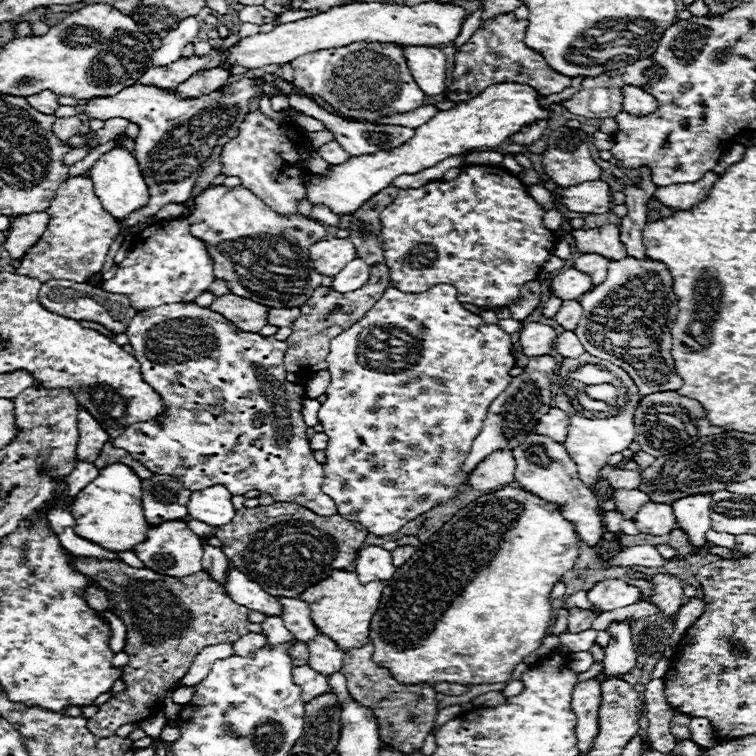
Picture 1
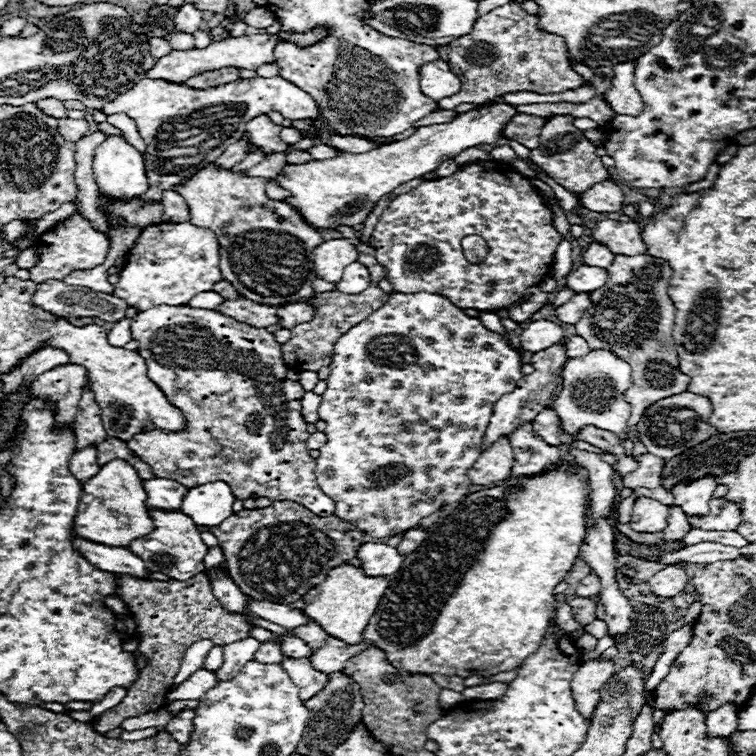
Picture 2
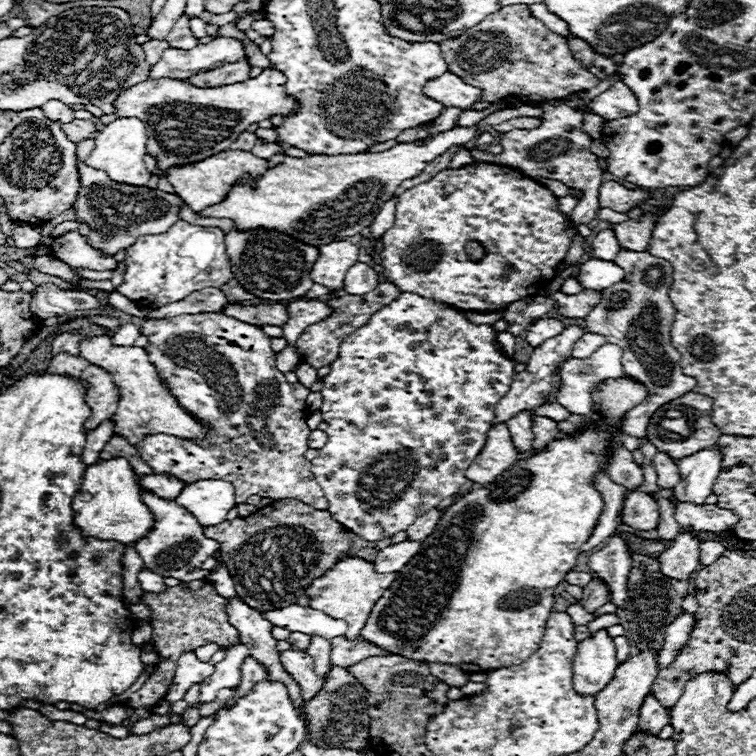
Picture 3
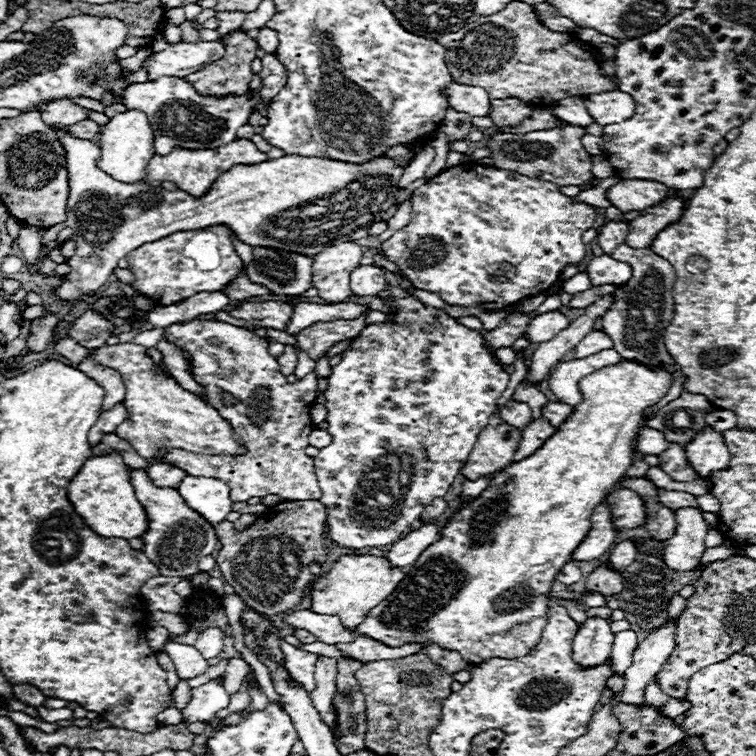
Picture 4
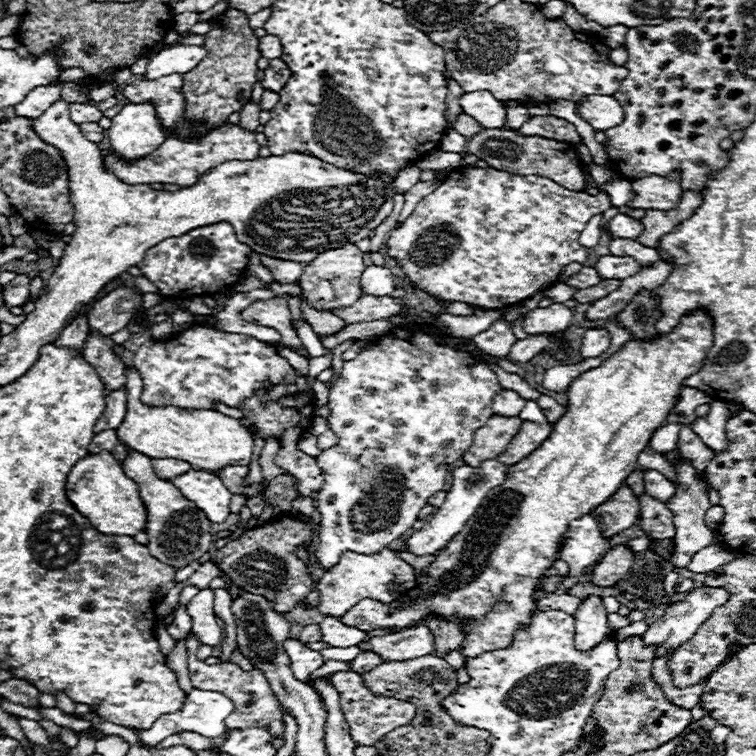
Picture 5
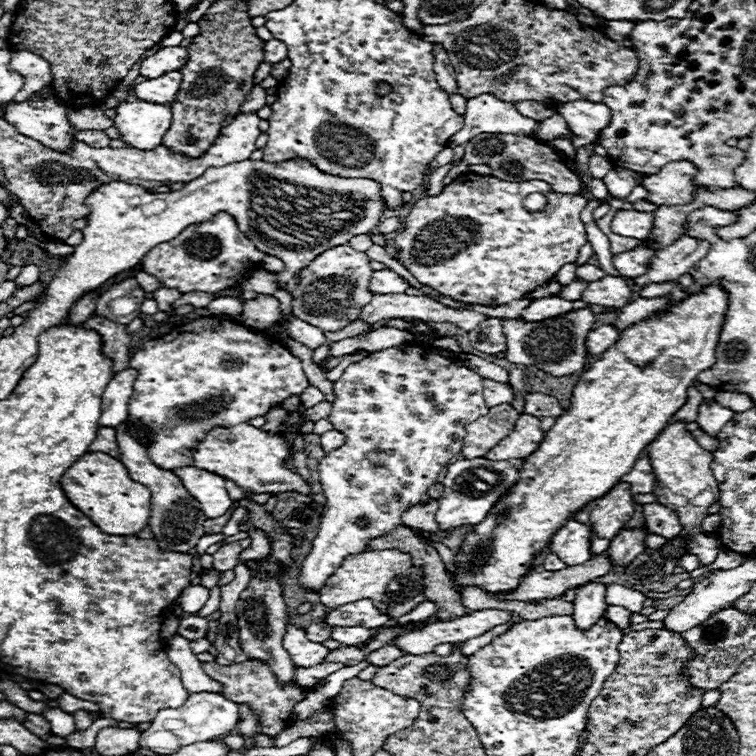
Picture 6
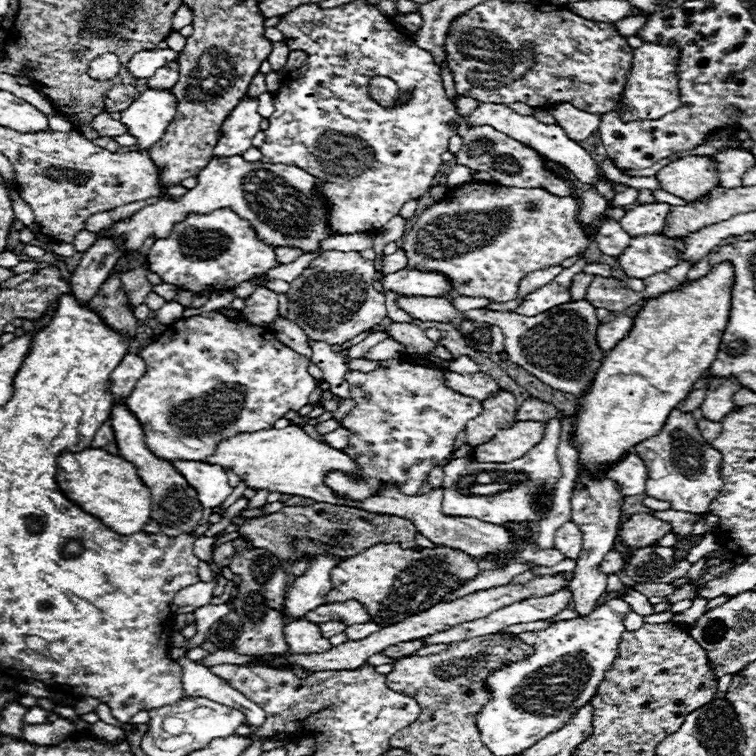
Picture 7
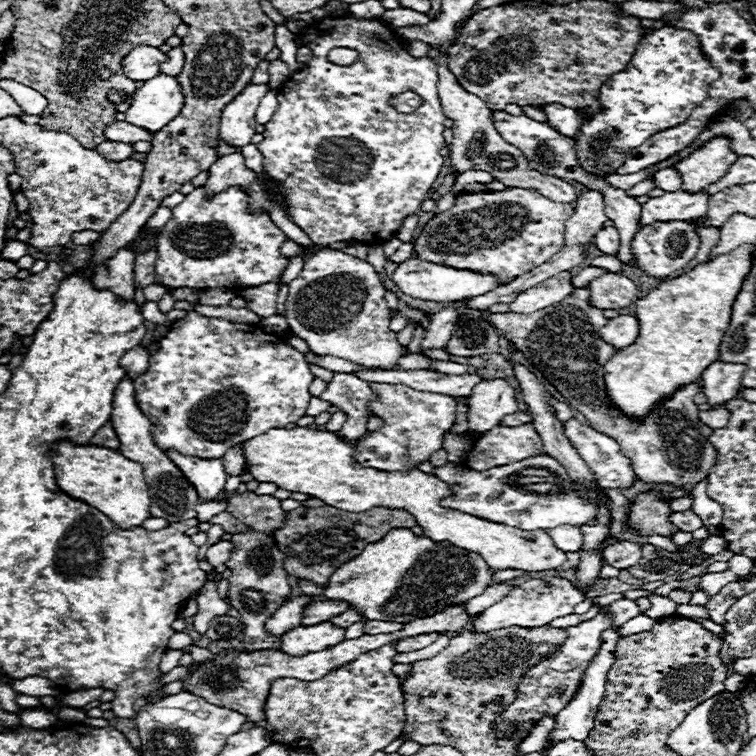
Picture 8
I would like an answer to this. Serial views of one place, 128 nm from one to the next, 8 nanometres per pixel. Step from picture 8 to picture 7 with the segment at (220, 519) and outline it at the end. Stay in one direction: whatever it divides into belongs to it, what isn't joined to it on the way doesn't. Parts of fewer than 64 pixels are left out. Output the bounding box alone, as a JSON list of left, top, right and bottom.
[232,502,416,562]

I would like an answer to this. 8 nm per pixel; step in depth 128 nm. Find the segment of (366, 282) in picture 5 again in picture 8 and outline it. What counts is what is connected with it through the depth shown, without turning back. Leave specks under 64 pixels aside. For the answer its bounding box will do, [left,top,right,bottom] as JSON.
[390,256,496,302]

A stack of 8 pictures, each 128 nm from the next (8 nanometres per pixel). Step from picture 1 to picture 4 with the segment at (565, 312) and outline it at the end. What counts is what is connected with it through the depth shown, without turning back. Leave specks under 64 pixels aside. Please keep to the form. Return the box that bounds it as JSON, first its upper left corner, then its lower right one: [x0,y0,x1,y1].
[568,284,616,310]

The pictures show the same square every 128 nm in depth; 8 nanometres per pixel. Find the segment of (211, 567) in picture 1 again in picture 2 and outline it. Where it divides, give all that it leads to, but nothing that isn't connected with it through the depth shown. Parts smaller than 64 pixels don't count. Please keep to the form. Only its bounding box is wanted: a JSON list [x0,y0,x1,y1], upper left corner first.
[206,566,246,612]

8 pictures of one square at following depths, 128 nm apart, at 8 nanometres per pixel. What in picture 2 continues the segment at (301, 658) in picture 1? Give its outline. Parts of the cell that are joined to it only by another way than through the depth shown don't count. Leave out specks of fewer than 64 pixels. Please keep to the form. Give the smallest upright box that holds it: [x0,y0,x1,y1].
[282,636,312,658]

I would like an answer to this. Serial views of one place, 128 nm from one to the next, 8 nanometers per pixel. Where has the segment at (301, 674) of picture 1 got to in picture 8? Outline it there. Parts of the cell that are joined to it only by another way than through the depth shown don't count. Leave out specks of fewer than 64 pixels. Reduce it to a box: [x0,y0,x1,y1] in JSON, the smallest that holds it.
[282,622,344,654]

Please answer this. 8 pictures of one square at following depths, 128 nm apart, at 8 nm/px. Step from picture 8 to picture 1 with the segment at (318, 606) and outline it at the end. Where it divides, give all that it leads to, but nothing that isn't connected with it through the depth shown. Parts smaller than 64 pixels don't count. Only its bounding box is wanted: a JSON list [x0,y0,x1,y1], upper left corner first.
[370,488,578,686]

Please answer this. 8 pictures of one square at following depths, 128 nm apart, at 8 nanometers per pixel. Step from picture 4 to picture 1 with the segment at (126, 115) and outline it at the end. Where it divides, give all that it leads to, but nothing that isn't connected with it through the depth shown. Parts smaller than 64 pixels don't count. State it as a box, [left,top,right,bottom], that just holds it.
[90,148,150,220]

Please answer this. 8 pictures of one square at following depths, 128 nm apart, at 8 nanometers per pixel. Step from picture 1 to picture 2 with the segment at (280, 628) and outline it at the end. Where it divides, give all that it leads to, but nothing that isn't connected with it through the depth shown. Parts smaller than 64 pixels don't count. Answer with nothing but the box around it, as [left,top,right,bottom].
[254,642,282,662]

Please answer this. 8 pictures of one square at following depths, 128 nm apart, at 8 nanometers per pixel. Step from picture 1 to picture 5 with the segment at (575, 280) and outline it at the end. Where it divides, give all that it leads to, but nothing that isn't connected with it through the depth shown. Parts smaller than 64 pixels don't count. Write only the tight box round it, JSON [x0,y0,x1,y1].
[596,256,640,278]

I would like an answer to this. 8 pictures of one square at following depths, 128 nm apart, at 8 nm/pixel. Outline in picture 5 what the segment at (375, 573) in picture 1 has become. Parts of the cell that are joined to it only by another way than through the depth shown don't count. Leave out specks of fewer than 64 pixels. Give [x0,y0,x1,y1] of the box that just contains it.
[402,460,508,556]

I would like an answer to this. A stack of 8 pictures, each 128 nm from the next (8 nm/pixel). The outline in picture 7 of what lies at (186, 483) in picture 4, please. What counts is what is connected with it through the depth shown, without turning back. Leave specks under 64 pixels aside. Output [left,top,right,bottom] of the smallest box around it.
[172,462,232,525]

